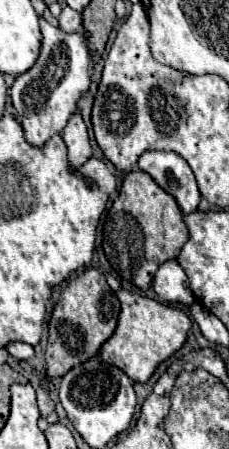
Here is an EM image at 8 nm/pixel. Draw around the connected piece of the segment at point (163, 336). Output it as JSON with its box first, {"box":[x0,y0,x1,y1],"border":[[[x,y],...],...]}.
{"box":[97,289,191,383],"border":[[[121,289],[117,297],[121,301],[121,313],[117,319],[117,327],[113,335],[101,345],[97,359],[119,367],[133,381],[145,383],[153,375],[155,367],[185,343],[187,333],[191,329],[191,319],[187,317],[187,313],[183,313],[177,307],[163,305],[155,299],[143,297],[133,291]]]}

